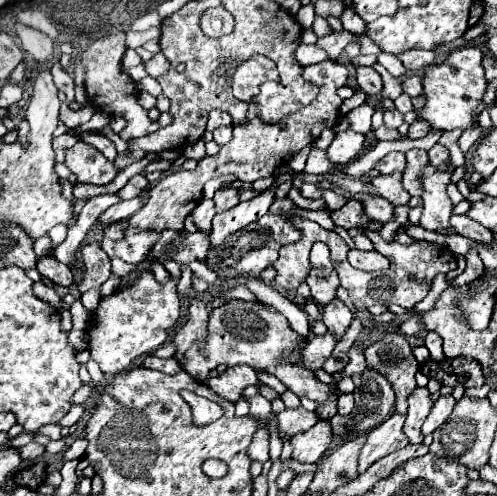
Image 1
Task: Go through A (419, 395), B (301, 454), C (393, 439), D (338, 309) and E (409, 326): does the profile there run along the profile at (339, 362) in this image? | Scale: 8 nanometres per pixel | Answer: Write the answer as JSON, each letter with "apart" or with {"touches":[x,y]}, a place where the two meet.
{"A":"apart","B":"apart","C":"apart","D":{"touches":[347,330]},"E":"apart"}

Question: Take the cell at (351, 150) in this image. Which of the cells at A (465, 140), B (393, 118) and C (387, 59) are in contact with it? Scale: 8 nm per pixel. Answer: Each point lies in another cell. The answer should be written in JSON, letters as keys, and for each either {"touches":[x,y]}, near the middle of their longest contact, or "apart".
{"A":"apart","B":"apart","C":"apart"}

